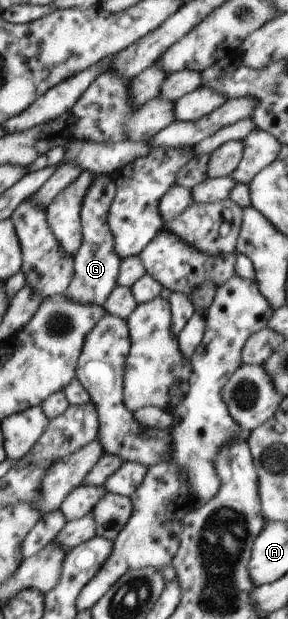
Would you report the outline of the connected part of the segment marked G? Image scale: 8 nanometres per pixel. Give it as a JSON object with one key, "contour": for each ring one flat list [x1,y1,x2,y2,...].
{"contour":[[97,175,85,194,81,206,83,239,73,256,75,273,64,294,76,302,102,305,116,288,121,258,115,249,113,232,108,224,108,211,115,197,115,181,106,175]]}

